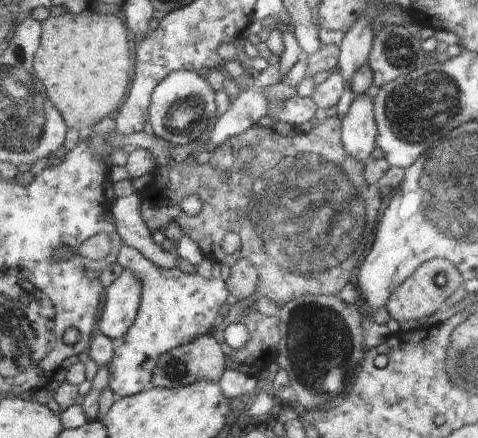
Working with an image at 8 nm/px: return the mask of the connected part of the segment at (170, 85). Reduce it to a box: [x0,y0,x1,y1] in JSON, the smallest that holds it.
[147,70,215,144]

